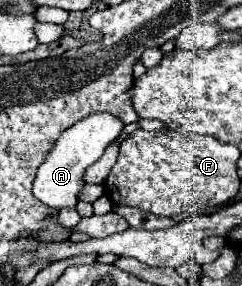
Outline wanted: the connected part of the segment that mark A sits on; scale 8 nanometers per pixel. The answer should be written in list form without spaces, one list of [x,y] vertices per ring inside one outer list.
[[[95,113],[95,115],[85,117],[83,121],[75,123],[73,127],[65,129],[59,135],[59,139],[55,141],[55,145],[49,151],[43,165],[37,169],[37,175],[33,181],[33,195],[43,205],[57,209],[57,211],[75,207],[79,203],[79,193],[85,187],[83,175],[85,175],[87,167],[93,165],[95,161],[99,161],[99,157],[103,155],[107,145],[119,137],[121,129],[123,129],[123,123],[109,113]]]

